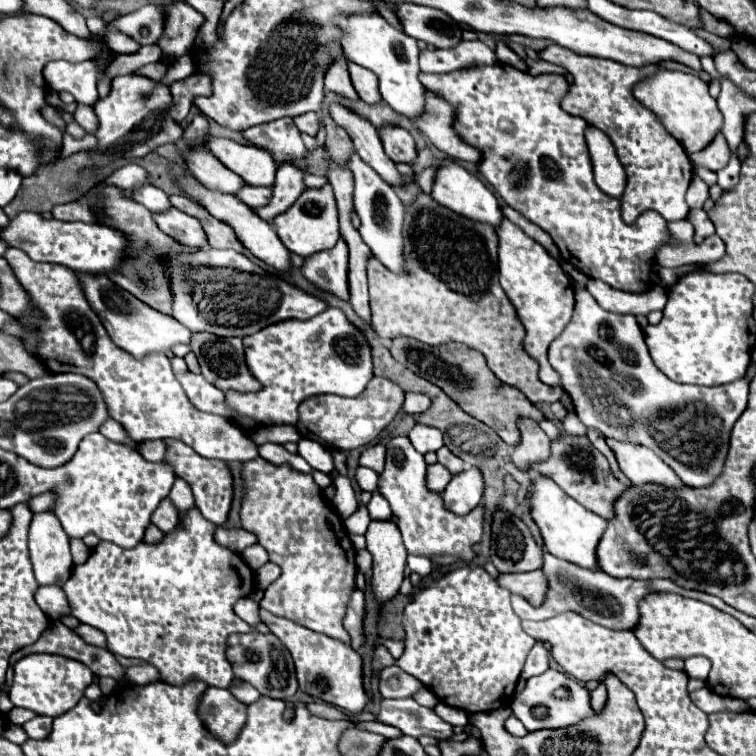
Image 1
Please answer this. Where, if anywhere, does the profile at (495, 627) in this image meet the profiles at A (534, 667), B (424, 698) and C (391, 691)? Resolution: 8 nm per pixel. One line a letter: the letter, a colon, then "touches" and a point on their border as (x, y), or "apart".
A: touches (526, 657)
B: touches (432, 692)
C: touches (410, 675)

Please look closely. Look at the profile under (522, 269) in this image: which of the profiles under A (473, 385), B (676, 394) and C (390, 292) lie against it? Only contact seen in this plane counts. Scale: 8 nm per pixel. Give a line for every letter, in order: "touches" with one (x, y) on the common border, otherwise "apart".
A: apart
B: touches (570, 319)
C: touches (511, 302)

